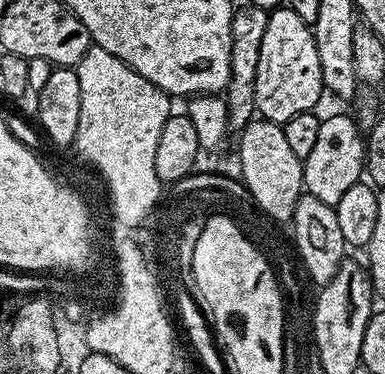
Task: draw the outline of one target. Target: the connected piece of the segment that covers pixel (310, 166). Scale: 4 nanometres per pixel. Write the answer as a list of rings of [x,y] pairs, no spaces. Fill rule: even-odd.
[[[324,115],[318,125],[318,142],[310,152],[310,157],[303,159],[304,191],[326,201],[326,205],[336,208],[340,198],[350,189],[350,185],[361,182],[365,174],[364,145],[366,139],[362,128],[355,118],[348,115]]]

